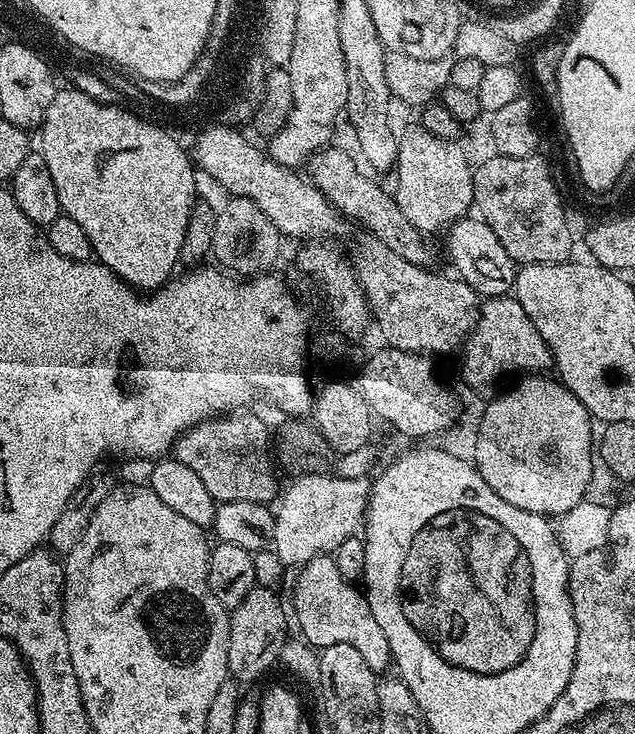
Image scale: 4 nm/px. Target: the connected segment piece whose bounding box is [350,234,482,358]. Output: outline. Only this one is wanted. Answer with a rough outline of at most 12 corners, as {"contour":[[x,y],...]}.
{"contour":[[360,234],[350,255],[390,348],[463,349],[481,297]]}

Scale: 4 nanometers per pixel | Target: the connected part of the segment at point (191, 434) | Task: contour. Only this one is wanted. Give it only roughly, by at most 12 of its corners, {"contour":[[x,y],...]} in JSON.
{"contour":[[238,410],[174,445],[219,503],[268,504],[280,488],[271,431]]}

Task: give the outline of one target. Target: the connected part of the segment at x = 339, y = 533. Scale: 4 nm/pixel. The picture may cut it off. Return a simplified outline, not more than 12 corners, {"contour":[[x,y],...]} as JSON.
{"contour":[[298,476],[275,505],[285,566],[357,535],[367,479]]}

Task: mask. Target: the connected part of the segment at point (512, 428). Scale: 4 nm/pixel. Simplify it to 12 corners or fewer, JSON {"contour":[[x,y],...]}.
{"contour":[[559,379],[489,399],[476,469],[518,510],[589,495],[594,418]]}

